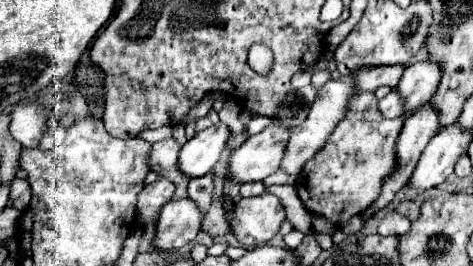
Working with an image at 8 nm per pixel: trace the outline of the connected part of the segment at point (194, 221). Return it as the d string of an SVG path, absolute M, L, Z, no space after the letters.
M192 198L170 200L164 204L156 222L156 250L178 250L190 244L202 230L202 218L204 214Z

